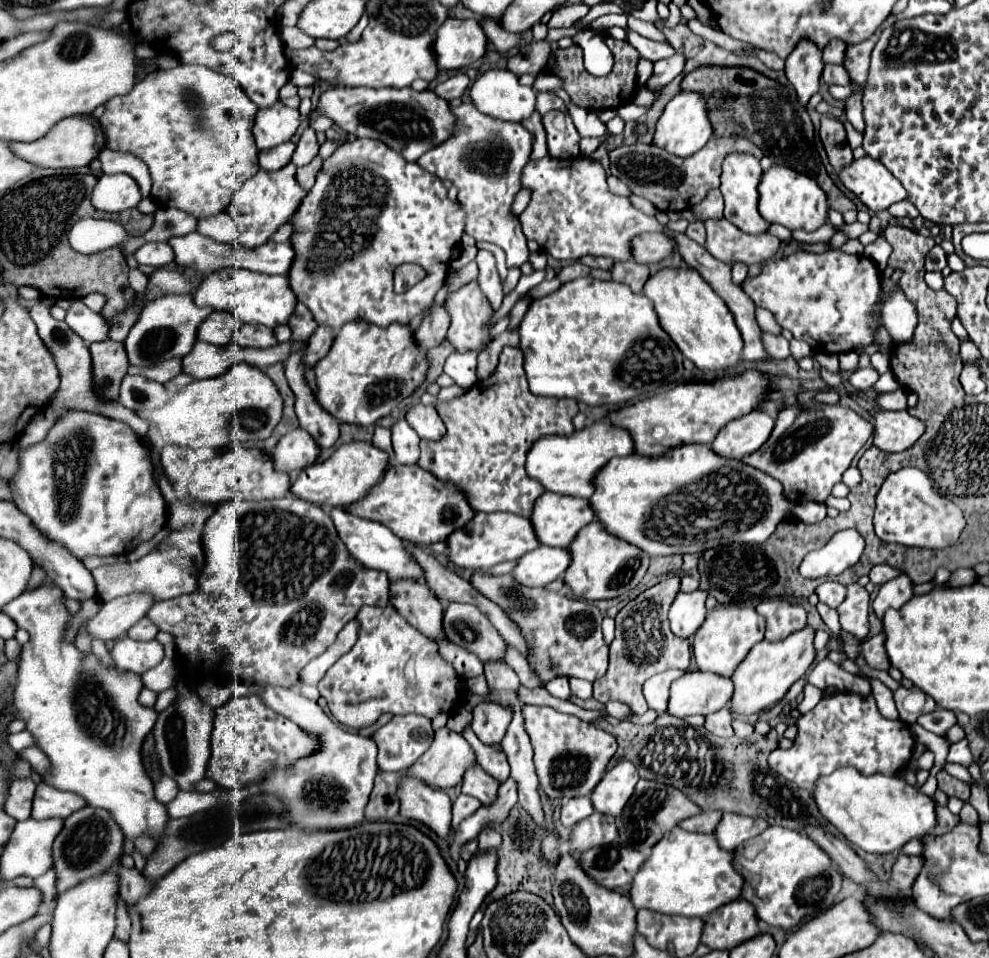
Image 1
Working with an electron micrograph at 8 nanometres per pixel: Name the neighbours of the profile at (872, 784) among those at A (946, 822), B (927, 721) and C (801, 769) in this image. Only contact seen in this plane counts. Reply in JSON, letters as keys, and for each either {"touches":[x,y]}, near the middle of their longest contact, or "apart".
{"A":{"touches":[937,819]},"B":"apart","C":{"touches":[856,770]}}

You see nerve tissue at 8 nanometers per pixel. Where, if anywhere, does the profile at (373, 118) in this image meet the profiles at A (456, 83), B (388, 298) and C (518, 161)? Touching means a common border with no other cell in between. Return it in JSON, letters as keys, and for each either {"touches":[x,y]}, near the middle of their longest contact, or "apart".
{"A":{"touches":[439,94]},"B":{"touches":[389,147]},"C":{"touches":[445,140]}}

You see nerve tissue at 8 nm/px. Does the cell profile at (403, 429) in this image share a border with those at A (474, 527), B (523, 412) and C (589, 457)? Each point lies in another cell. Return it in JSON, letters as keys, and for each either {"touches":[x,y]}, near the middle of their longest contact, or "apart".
{"A":"apart","B":{"touches":[419,450]},"C":"apart"}

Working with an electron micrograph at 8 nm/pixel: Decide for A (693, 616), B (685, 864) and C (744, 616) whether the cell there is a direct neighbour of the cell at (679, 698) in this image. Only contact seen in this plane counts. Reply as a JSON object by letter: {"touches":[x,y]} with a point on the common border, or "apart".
{"A":"apart","B":"apart","C":{"touches":[714,672]}}

